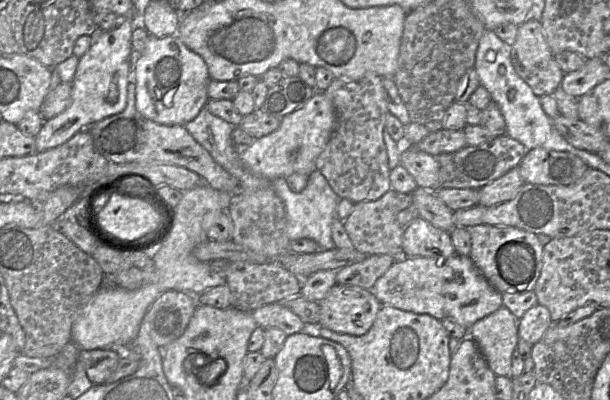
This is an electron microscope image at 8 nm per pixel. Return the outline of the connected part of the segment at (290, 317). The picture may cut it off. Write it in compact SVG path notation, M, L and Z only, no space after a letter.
M271 303L251 312L258 327L278 328L287 335L305 331L306 324L288 307Z

